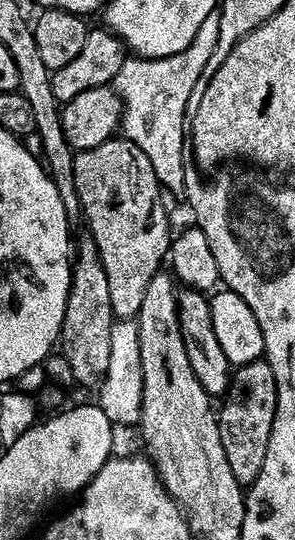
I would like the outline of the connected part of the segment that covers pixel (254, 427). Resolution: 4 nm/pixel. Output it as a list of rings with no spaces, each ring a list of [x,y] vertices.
[[[259,360],[237,367],[233,371],[225,402],[226,407],[220,410],[224,452],[228,452],[228,464],[232,464],[238,483],[243,488],[249,488],[260,476],[260,468],[264,468],[264,456],[278,411],[278,389],[268,363]]]

